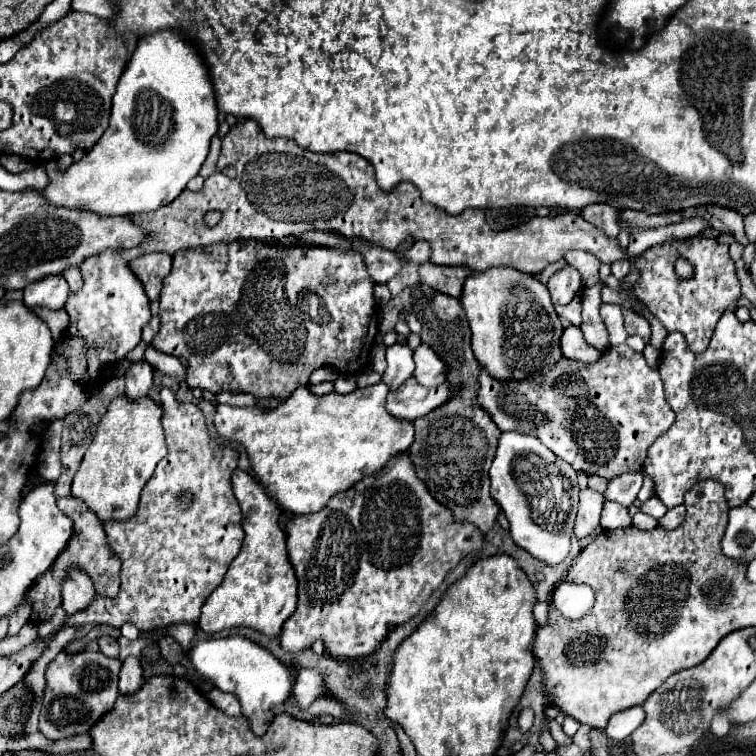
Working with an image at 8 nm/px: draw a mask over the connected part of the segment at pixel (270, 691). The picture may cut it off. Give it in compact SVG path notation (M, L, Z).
M229 636L229 638L211 638L211 640L201 640L197 642L189 652L187 652L187 658L189 658L189 664L191 668L185 672L187 680L195 682L197 678L199 680L207 680L211 682L215 688L223 690L223 692L231 692L239 698L241 702L241 710L243 710L243 716L249 720L251 724L251 730L261 736L265 734L265 730L271 726L273 718L275 718L275 712L273 712L273 706L279 706L279 704L285 704L291 696L293 696L293 686L295 686L295 680L297 680L297 670L283 664L281 660L277 660L267 648L259 646L257 642L249 640L249 638L243 638L243 636Z

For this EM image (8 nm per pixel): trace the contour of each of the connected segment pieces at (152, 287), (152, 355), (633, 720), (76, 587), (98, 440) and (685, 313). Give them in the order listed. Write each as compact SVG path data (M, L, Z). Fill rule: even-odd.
M157 252L157 254L141 254L141 258L135 258L129 264L131 270L137 274L137 278L143 282L145 292L151 300L155 300L159 296L163 278L171 270L171 262L173 262L173 256Z
M149 346L145 350L145 360L161 374L161 376L169 376L175 382L181 382L185 378L185 368L181 366L179 358L173 354L165 354L161 350L157 350L155 346Z
M633 706L633 708L627 708L627 710L613 714L605 732L611 740L623 742L625 738L629 738L633 734L633 730L637 730L637 726L641 726L643 720L645 720L643 706Z
M81 568L69 570L63 576L61 596L63 596L63 608L67 614L75 614L75 612L83 610L95 596L91 578Z
M117 396L103 414L71 488L73 496L81 498L101 518L101 522L129 520L137 512L139 494L145 482L153 476L155 466L167 454L161 416L163 410L151 396L139 398L137 402Z
M701 234L689 240L669 238L661 244L647 248L637 256L635 268L639 272L639 280L635 282L635 296L641 304L649 308L649 312L659 322L679 322L679 332L685 336L687 348L695 354L701 354L713 330L725 310L737 310L737 300L741 298L741 286L735 276L735 264L729 258L727 244L719 244L717 238ZM677 258L689 260L693 266L691 278L681 278L675 272ZM701 260L701 262L695 262Z

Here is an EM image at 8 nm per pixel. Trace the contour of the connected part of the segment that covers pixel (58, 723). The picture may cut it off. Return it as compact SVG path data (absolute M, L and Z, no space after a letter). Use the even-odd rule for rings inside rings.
M61 652L47 666L47 692L41 708L41 734L49 740L63 740L73 734L89 732L95 722L107 714L119 694L117 682L121 672L119 658L107 658L101 652L77 652L67 654Z

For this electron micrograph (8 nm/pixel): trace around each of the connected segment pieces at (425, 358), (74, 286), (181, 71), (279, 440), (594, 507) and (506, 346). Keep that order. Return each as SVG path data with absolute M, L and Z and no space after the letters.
M419 346L415 348L415 378L419 384L423 386L439 386L445 382L447 374L445 374L445 362L441 362L441 358L437 358L435 350L431 350L431 346Z
M69 266L69 270L65 270L65 280L67 280L67 284L69 284L69 288L71 288L71 292L77 292L79 288L81 288L81 272L79 272L79 266Z
M157 30L157 34L149 34L137 42L137 48L117 84L111 124L101 140L67 172L59 172L55 162L43 164L51 176L51 184L43 190L43 196L55 206L83 208L103 216L133 216L157 210L173 202L185 190L187 182L199 174L201 164L209 154L211 138L219 130L217 116L219 110L213 82L195 42L191 42L185 30Z
M379 382L375 386L365 386L365 388L357 388L353 390L351 394L337 394L337 392L329 392L325 396L315 396L311 394L307 388L297 388L281 406L277 406L275 410L269 410L269 412L263 412L259 408L235 408L235 406L227 406L227 404L219 404L217 406L217 412L215 412L215 428L221 436L229 438L229 440L235 440L235 442L241 442L245 448L247 448L247 454L249 454L249 460L253 464L253 470L259 478L259 482L263 484L263 488L267 490L267 494L271 498L277 500L277 504L283 508L283 510L291 510L293 514L309 514L309 512L317 512L321 510L321 506L325 506L325 502L329 502L329 498L337 492L345 492L349 490L351 486L357 484L357 480L361 478L367 478L367 476L373 476L377 474L391 458L399 456L399 454L405 454L409 450L409 446L413 444L413 434L415 434L415 428L413 428L413 422L405 422L405 420L399 420L399 418L393 418L387 408L385 408L385 398L387 398L387 392L389 388L385 386L385 382Z
M591 488L581 490L577 518L575 518L575 536L577 538L585 538L591 532L595 532L595 528L599 526L599 516L601 516L603 502L605 502L603 494L599 494Z
M493 266L481 272L473 270L463 284L459 300L471 328L473 354L493 378L521 380L531 376L543 364L547 366L561 360L559 338L563 326L553 310L547 288L537 276L509 266Z

